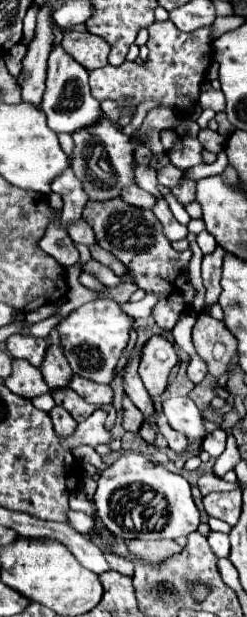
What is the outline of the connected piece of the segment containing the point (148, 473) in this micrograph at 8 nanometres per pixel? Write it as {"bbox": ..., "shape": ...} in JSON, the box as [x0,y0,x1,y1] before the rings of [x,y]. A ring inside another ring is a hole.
{"bbox":[94,454,200,538],"shape":[[[124,454],[122,458],[118,458],[112,466],[108,466],[106,470],[102,470],[102,478],[98,480],[98,490],[94,494],[94,504],[98,510],[98,518],[106,524],[106,528],[114,534],[114,536],[122,536],[122,538],[132,538],[132,530],[124,530],[114,516],[110,514],[110,498],[116,490],[126,488],[130,484],[142,484],[148,486],[152,490],[156,490],[158,494],[162,494],[168,502],[168,524],[164,526],[164,538],[178,538],[178,536],[188,536],[190,532],[194,532],[200,524],[200,512],[192,500],[190,494],[190,484],[184,476],[170,472],[168,468],[164,468],[162,464],[154,464],[152,460],[148,460],[144,454]]]}

